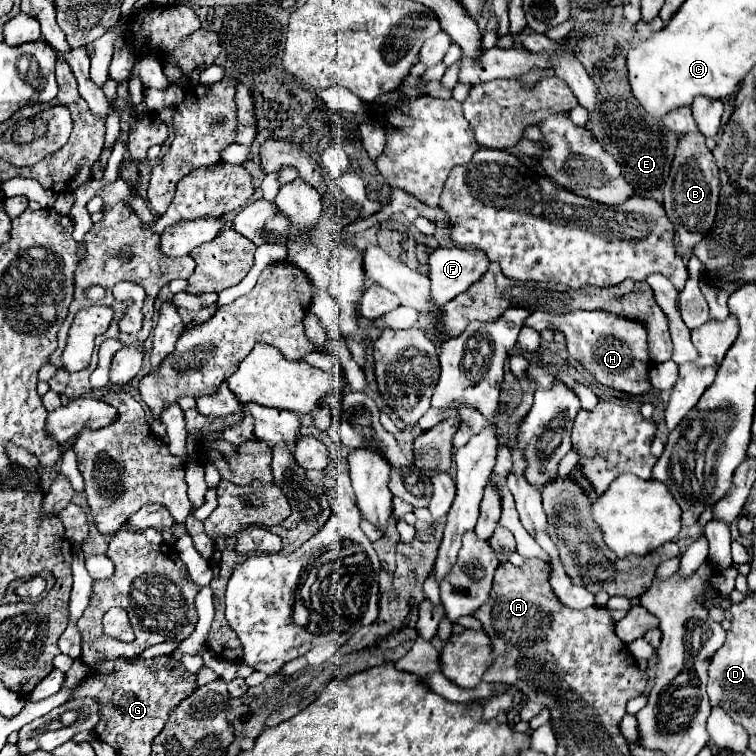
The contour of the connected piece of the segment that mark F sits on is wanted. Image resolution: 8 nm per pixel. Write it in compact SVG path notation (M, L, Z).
M436 248L430 254L430 278L432 278L432 298L444 306L458 294L462 294L470 284L480 280L488 270L488 256L484 250L476 248Z

